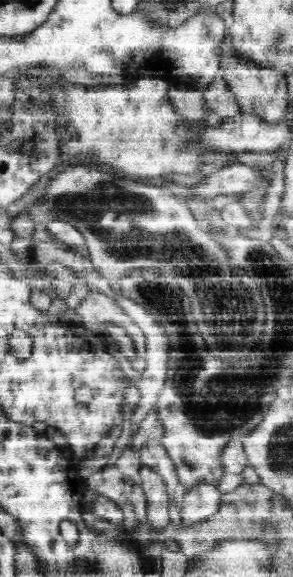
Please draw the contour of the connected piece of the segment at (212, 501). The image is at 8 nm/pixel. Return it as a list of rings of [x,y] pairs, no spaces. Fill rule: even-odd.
[[[202,486],[198,490],[192,490],[182,498],[182,527],[204,521],[218,512],[218,487]]]

